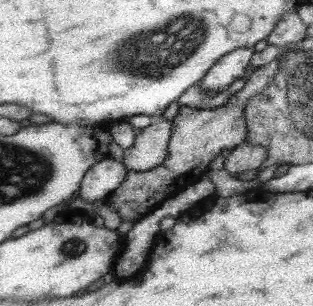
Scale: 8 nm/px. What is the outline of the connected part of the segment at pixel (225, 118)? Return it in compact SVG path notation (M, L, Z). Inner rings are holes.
M285 54L265 66L258 67L244 82L241 90L231 95L228 103L223 106L209 110L180 106L170 121L172 131L165 160L159 166L145 172L128 171L122 184L103 200L105 206L113 208L121 221L137 221L162 200L204 176L209 161L215 155L219 155L221 150L231 151L246 140L246 123L242 113L244 102L269 84L275 71L278 71L279 61L290 58L291 54Z

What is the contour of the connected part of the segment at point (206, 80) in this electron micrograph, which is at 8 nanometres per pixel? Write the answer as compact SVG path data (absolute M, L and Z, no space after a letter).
M253 47L241 48L232 50L219 58L206 76L198 82L200 90L204 94L223 92L234 81L243 78L245 68L249 66L249 58L253 57L254 53Z

